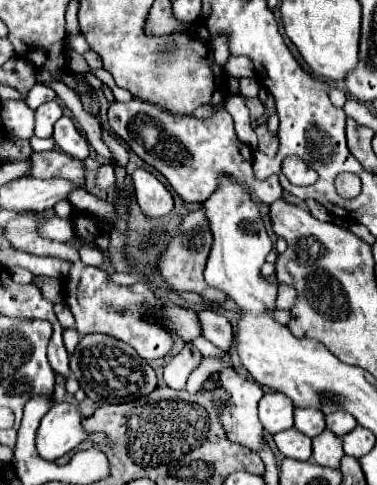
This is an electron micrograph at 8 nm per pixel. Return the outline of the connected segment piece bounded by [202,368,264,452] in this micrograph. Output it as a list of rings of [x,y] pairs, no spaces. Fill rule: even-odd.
[[[226,368],[226,370],[218,372],[216,378],[208,378],[202,384],[202,390],[208,390],[208,392],[216,392],[218,388],[226,390],[226,394],[228,394],[228,400],[218,400],[222,404],[222,412],[218,418],[222,420],[226,438],[234,444],[242,444],[244,448],[250,448],[252,452],[260,452],[260,448],[264,444],[264,436],[262,436],[264,428],[258,420],[258,402],[264,396],[262,386],[252,378],[240,376],[234,368]]]

